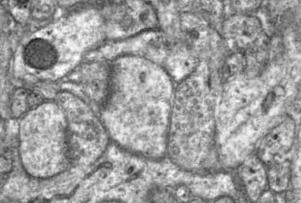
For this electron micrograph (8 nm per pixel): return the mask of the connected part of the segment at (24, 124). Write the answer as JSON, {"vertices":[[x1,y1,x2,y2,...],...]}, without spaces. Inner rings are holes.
{"vertices":[[44,101,19,118,18,151,23,169,33,178,52,177,71,165,67,149,67,120,55,101]]}

